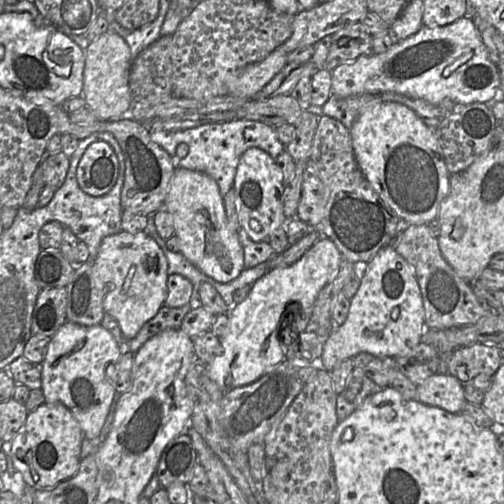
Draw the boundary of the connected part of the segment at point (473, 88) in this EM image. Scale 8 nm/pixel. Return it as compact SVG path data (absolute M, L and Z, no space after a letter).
M470 17L439 27L422 25L415 34L395 41L384 53L361 55L331 72L331 94L351 97L393 92L438 105L448 98L455 104L486 103L500 90L500 74L489 59Z

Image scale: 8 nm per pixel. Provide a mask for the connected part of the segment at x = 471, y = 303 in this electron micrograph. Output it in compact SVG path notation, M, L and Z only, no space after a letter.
M428 225L408 226L397 237L397 243L395 241L392 245L395 247L396 252L414 268L423 299L425 328L446 329L471 325L491 312L489 305L484 307L479 302L469 283L459 277L444 259L439 248L438 238L431 236Z

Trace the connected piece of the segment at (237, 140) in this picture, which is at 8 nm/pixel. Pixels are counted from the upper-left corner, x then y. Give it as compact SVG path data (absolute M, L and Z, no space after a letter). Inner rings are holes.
M161 119L141 123L146 125L152 140L173 157L174 169L181 167L206 173L217 182L222 197L233 188L239 160L247 149L251 147L260 148L276 160L285 146L278 139L275 133L276 129L260 121L233 120L230 122L207 123L179 131L164 130ZM180 143L186 143L189 146L189 152L183 158L176 156L176 148Z

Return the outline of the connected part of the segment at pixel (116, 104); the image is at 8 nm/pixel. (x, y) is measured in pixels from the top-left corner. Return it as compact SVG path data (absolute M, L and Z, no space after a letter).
M108 30L85 50L84 82L82 96L86 106L103 120L125 118L131 104L129 75L132 55L126 41L113 30Z

